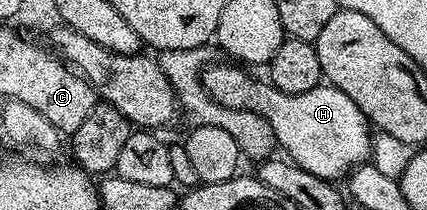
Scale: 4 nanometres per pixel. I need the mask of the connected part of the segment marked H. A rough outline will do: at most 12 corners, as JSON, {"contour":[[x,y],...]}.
{"contour":[[238,65],[202,68],[206,96],[263,115],[289,162],[345,180],[372,128],[329,85],[285,95]]}

